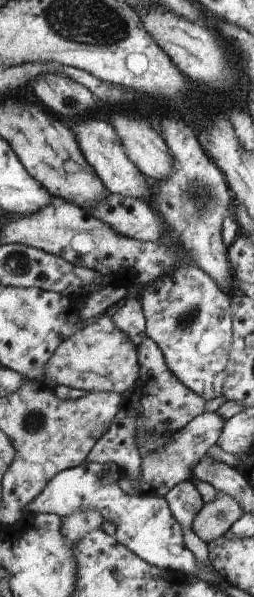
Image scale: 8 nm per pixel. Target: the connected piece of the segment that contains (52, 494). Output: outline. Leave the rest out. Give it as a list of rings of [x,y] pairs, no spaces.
[[[90,462],[58,473],[44,487],[36,499],[24,507],[25,512],[56,513],[64,520],[65,516],[83,508],[96,507],[100,509],[106,521],[116,526],[115,538],[134,554],[137,554],[148,564],[168,569],[173,573],[182,573],[192,577],[202,577],[204,574],[214,573],[216,580],[224,581],[220,575],[212,570],[206,570],[200,565],[194,553],[184,545],[183,530],[174,518],[164,497],[132,495],[125,493],[119,486],[104,483],[103,462]]]

